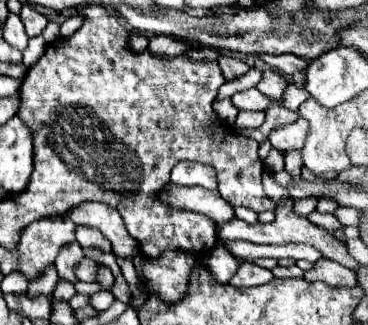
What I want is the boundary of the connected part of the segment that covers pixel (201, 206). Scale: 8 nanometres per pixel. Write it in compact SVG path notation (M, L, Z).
M168 182L166 188L158 192L156 198L162 204L168 204L170 208L204 214L212 218L216 224L228 222L230 218L234 218L234 208L224 198L220 198L218 190L204 190L200 186L180 186L180 184Z

